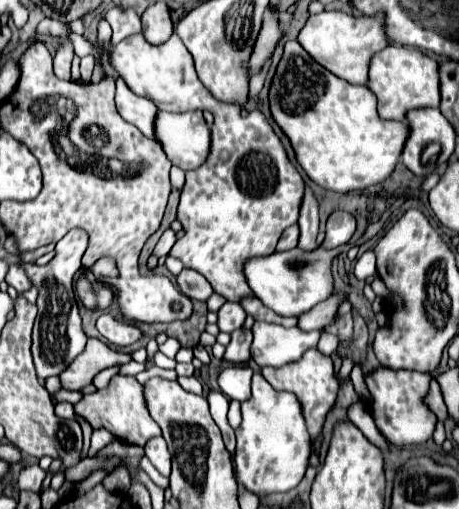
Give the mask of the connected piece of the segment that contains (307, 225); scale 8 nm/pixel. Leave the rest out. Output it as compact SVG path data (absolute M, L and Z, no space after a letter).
M306 187L304 193L304 201L300 207L300 243L298 247L304 251L316 251L318 243L316 243L316 235L318 235L318 203L314 199L314 193L310 187Z

